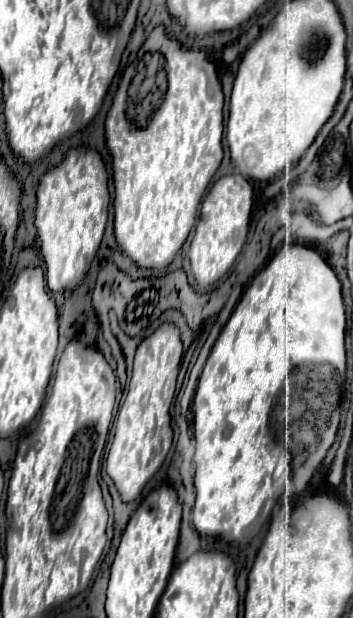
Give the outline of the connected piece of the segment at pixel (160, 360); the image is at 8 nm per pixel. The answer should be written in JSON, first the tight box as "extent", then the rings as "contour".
{"extent":[106,323,182,501],"contour":[[[162,323],[136,349],[128,393],[114,419],[114,437],[106,459],[106,473],[114,481],[122,501],[134,501],[148,479],[162,465],[170,445],[170,405],[176,391],[176,377],[182,359],[180,331],[174,323]]]}

